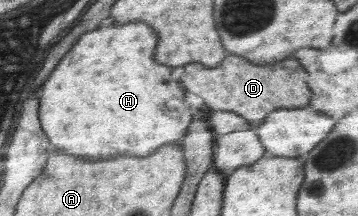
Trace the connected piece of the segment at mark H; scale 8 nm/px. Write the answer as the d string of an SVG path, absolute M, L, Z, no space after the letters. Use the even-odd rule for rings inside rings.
M141 21L99 26L77 39L51 72L49 80L45 80L39 94L38 117L42 131L51 138L53 150L89 158L109 158L117 154L146 157L167 143L179 142L187 134L194 118L185 101L186 90L179 86L179 81L169 80L169 66L159 66L153 60L157 42L159 35L153 27Z

